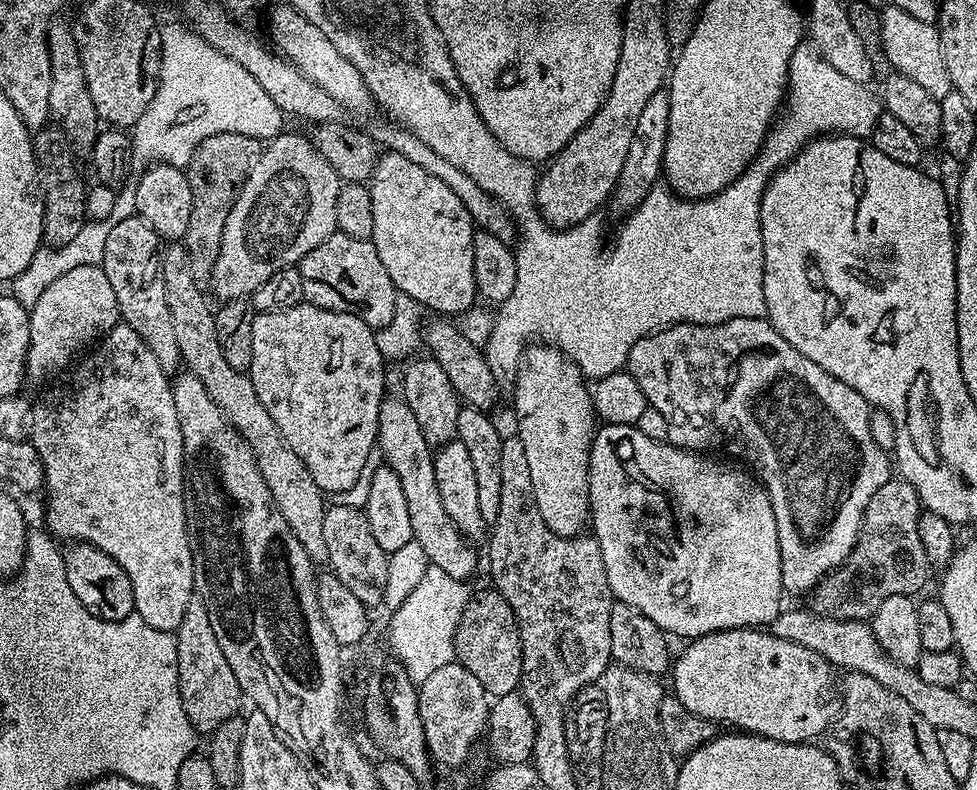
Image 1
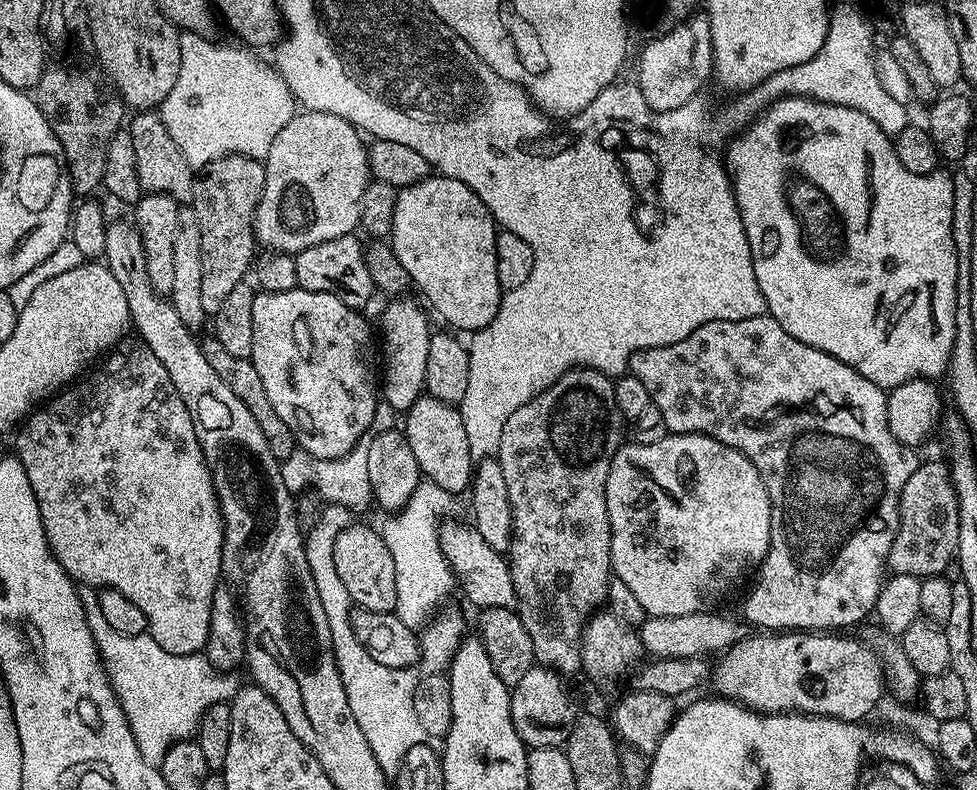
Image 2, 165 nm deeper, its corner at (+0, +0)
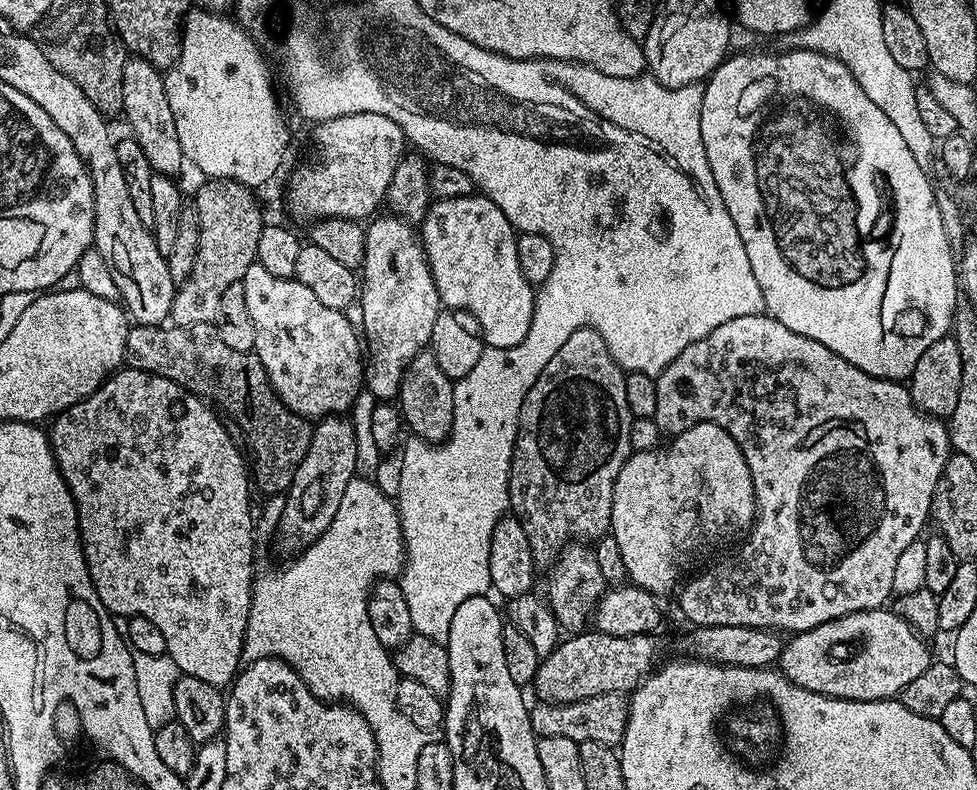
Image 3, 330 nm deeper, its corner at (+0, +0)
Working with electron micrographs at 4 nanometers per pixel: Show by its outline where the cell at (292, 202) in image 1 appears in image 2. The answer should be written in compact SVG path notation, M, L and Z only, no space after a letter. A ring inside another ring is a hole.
M301 111L292 116L286 126L282 126L278 138L274 138L274 146L270 146L270 154L263 161L266 182L262 186L262 198L256 207L252 229L256 235L256 243L260 246L267 246L274 252L291 252L293 254L306 250L310 246L318 246L318 242L330 242L330 238L342 238L343 236L353 235L357 231L360 223L360 203L362 194L370 182L368 170L368 149L365 137L356 125L346 122L346 118L338 118L338 114L326 114L325 112Z

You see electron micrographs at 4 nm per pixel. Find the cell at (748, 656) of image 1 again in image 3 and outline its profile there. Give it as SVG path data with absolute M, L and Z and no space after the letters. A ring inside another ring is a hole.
M887 607L871 608L865 612L846 614L826 622L809 632L797 632L785 643L778 661L778 670L790 682L839 700L890 700L922 674L934 660L928 653L925 637L914 631L901 616L895 616Z

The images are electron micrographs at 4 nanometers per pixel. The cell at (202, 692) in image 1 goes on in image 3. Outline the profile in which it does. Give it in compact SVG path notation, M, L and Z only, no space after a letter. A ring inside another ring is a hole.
M344 414L317 419L312 429L310 446L306 450L306 458L302 458L302 462L298 462L298 470L294 470L294 478L283 497L284 509L280 515L278 529L279 536L281 535L280 548L282 551L295 553L297 550L313 544L328 529L342 502L342 494L346 494L346 486L350 486L350 482L356 475L355 426L351 419Z

